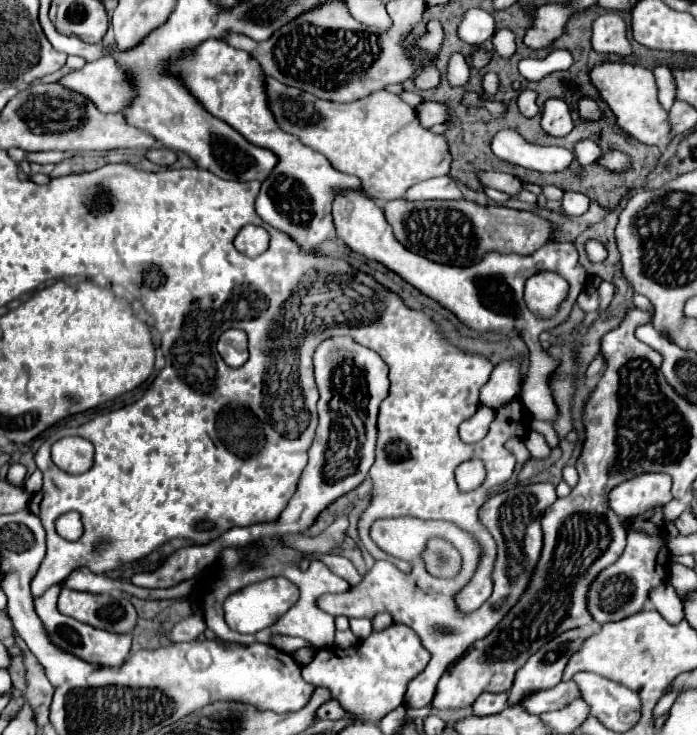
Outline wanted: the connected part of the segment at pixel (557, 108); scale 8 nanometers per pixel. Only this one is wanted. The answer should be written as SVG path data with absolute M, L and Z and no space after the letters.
M548 99L542 111L542 129L552 137L564 137L572 131L570 109L562 99Z

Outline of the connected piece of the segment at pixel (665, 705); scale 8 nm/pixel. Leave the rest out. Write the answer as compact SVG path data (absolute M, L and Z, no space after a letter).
M670 691L668 695L664 695L660 701L658 701L658 705L656 705L656 711L654 711L654 717L660 717L662 713L668 713L670 711L670 707L672 707L672 703L676 701L676 697L680 695L680 691Z

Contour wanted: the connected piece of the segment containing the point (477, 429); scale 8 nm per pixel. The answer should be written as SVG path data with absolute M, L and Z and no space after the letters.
M482 407L474 417L466 419L460 425L460 439L466 441L466 443L480 441L488 433L490 421L492 421L492 411L488 407Z

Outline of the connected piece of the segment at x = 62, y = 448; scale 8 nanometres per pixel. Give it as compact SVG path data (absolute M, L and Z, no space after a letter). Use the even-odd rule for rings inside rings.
M64 437L52 445L52 461L70 475L86 473L94 463L94 447L84 437Z

